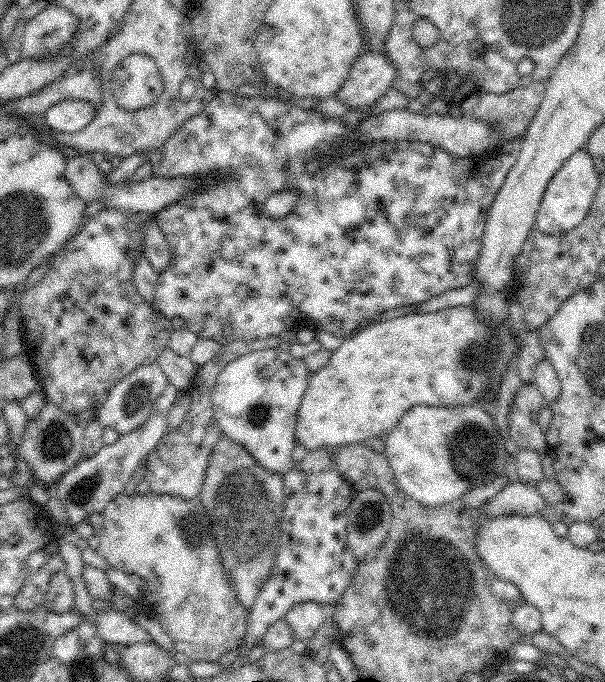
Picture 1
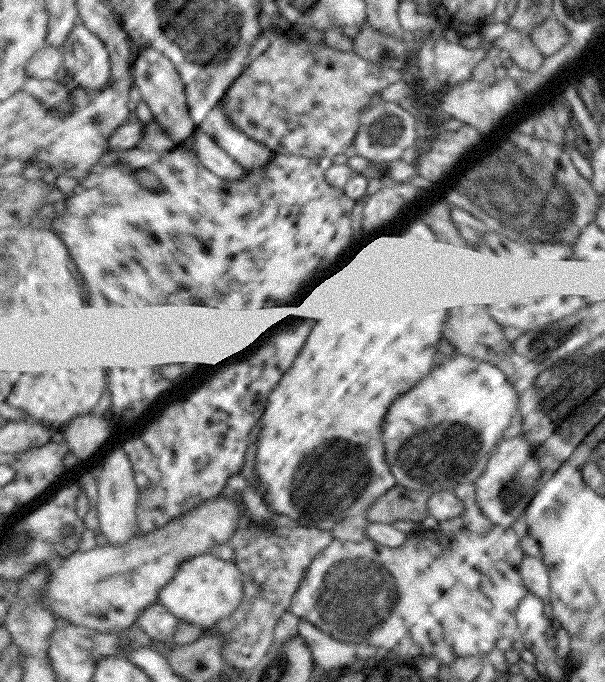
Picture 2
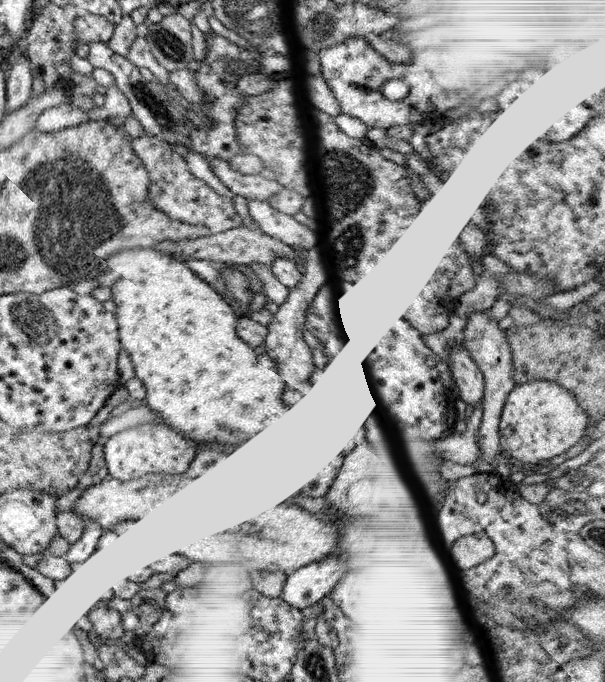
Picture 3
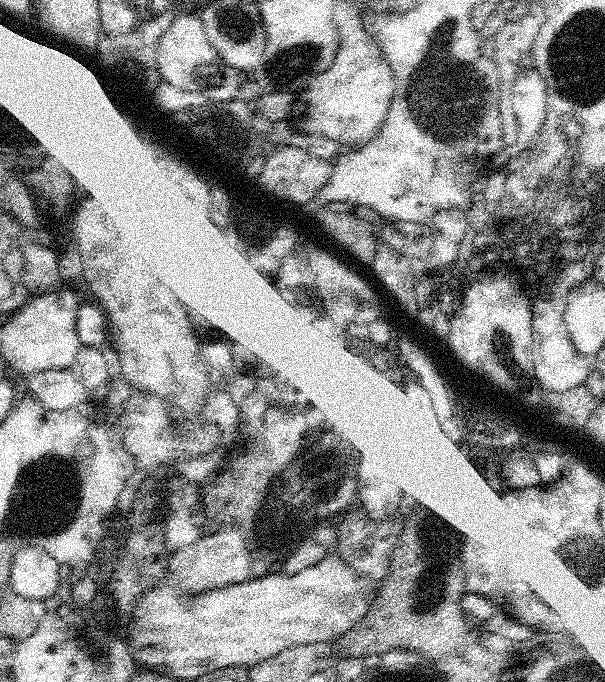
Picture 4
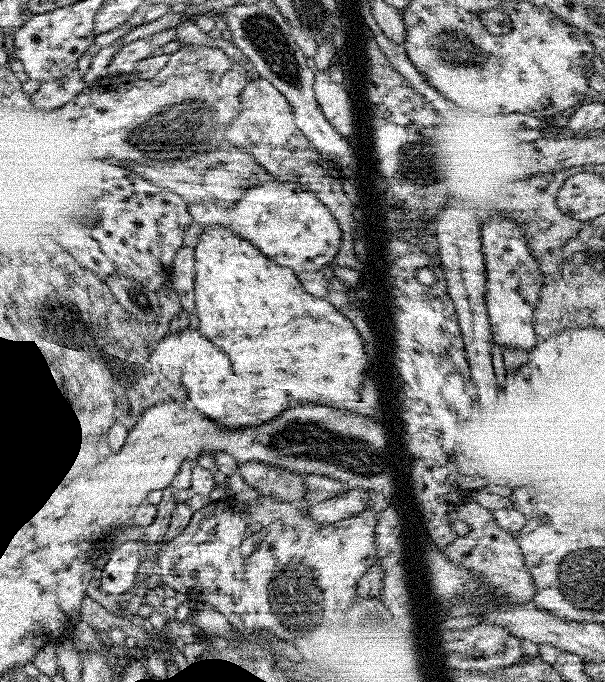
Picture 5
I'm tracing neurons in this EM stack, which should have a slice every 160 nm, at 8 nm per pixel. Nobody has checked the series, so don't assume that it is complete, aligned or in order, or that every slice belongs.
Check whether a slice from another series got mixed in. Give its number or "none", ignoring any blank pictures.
4

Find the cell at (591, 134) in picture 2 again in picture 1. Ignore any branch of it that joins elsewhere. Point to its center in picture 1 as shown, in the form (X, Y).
(113, 625)

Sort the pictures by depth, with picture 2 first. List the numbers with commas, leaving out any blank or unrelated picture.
2, 1, 5, 3

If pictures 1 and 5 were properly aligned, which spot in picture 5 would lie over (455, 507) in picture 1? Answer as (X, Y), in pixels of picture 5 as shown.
(177, 392)

